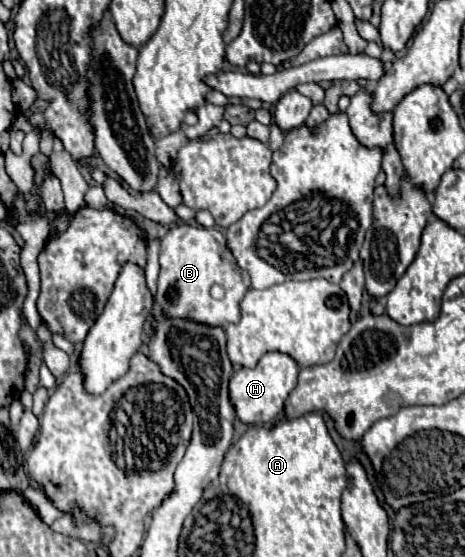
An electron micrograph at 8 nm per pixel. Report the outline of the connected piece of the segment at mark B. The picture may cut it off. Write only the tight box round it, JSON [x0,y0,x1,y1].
[156,223,250,327]

